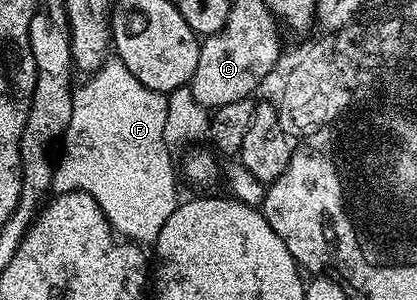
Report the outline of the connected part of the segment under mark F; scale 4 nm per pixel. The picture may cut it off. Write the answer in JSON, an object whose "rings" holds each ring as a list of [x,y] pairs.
{"rings":[[[117,58],[107,59],[106,63],[89,77],[87,84],[80,83],[73,89],[74,105],[72,106],[72,118],[68,123],[65,132],[64,145],[66,149],[62,152],[62,157],[57,158],[56,167],[54,169],[53,191],[59,192],[87,192],[92,194],[94,201],[100,206],[100,210],[106,216],[106,221],[110,227],[114,229],[119,237],[125,238],[131,242],[143,242],[142,240],[157,241],[160,230],[164,226],[164,222],[168,222],[168,218],[172,218],[172,214],[178,209],[180,197],[178,197],[178,184],[174,181],[174,164],[170,161],[171,145],[166,144],[164,138],[164,124],[166,114],[167,97],[163,93],[156,90],[148,90],[140,82],[140,78],[136,78],[136,74],[132,74],[132,70],[128,70],[128,66],[124,66],[124,62]]]}

